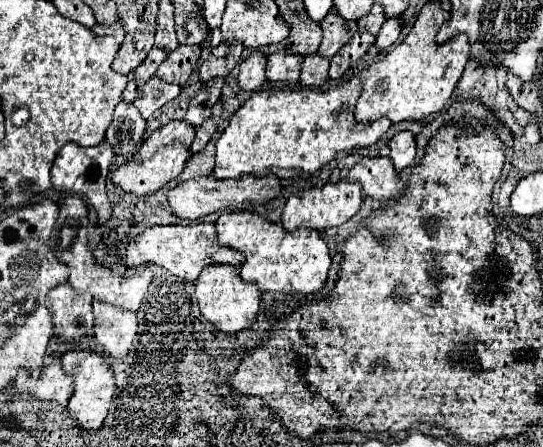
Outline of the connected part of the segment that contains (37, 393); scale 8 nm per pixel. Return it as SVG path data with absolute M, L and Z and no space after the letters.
M56 357L46 369L40 372L34 371L29 375L26 371L20 370L18 374L28 375L28 381L20 389L26 389L26 393L30 393L32 397L38 397L42 401L50 401L50 403L56 403L56 405L62 405L62 407L66 407L68 399L72 397L74 381L62 369L60 357Z

